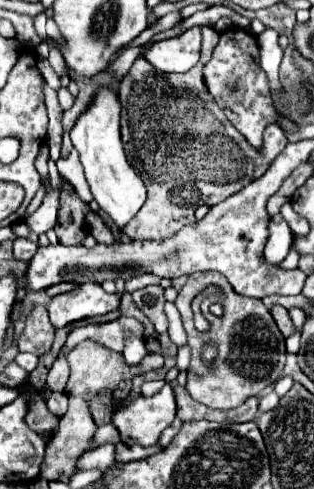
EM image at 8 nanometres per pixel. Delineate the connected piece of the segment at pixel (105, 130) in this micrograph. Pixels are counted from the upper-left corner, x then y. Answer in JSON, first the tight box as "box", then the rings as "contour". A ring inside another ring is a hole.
{"box":[70,87,146,229],"contour":[[[102,87],[96,93],[90,107],[80,115],[74,129],[70,131],[70,139],[80,153],[80,163],[84,167],[84,175],[94,195],[94,201],[114,221],[118,229],[124,229],[124,225],[144,205],[146,187],[124,155],[124,147],[120,139],[120,101],[112,89]]]}

